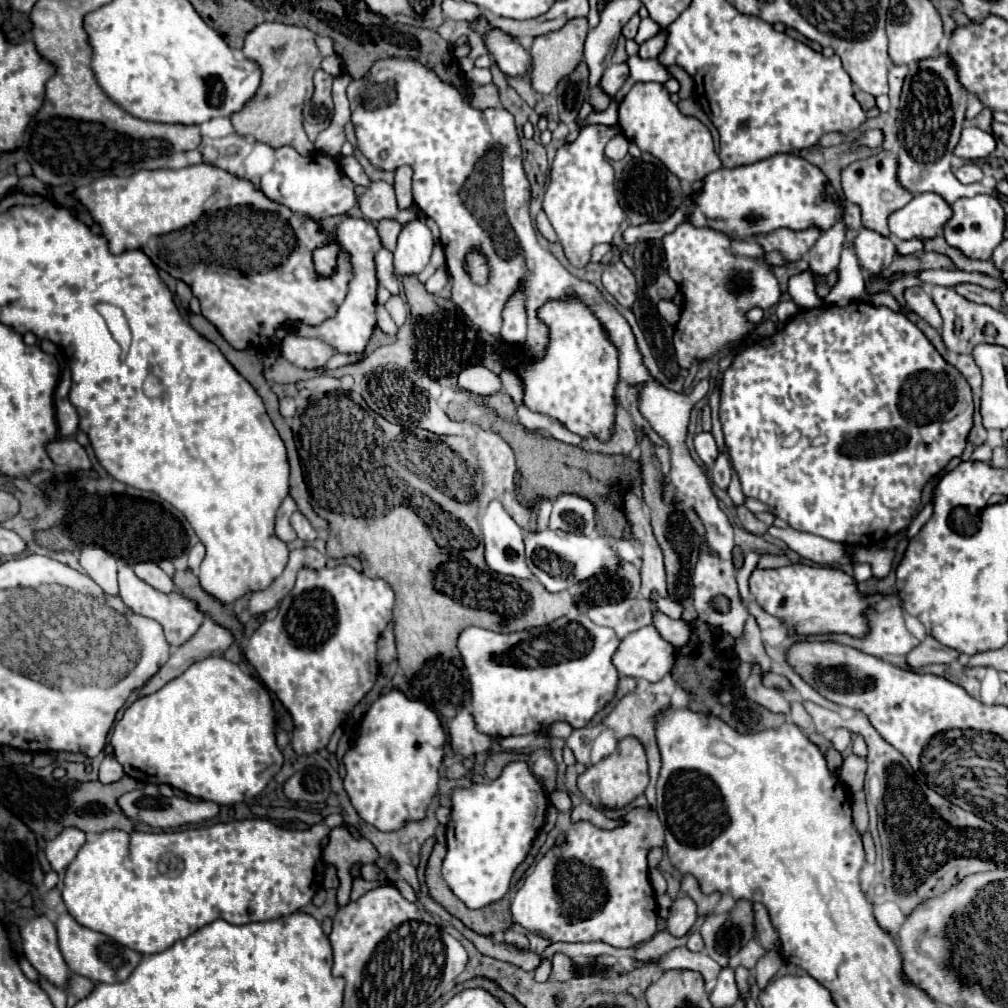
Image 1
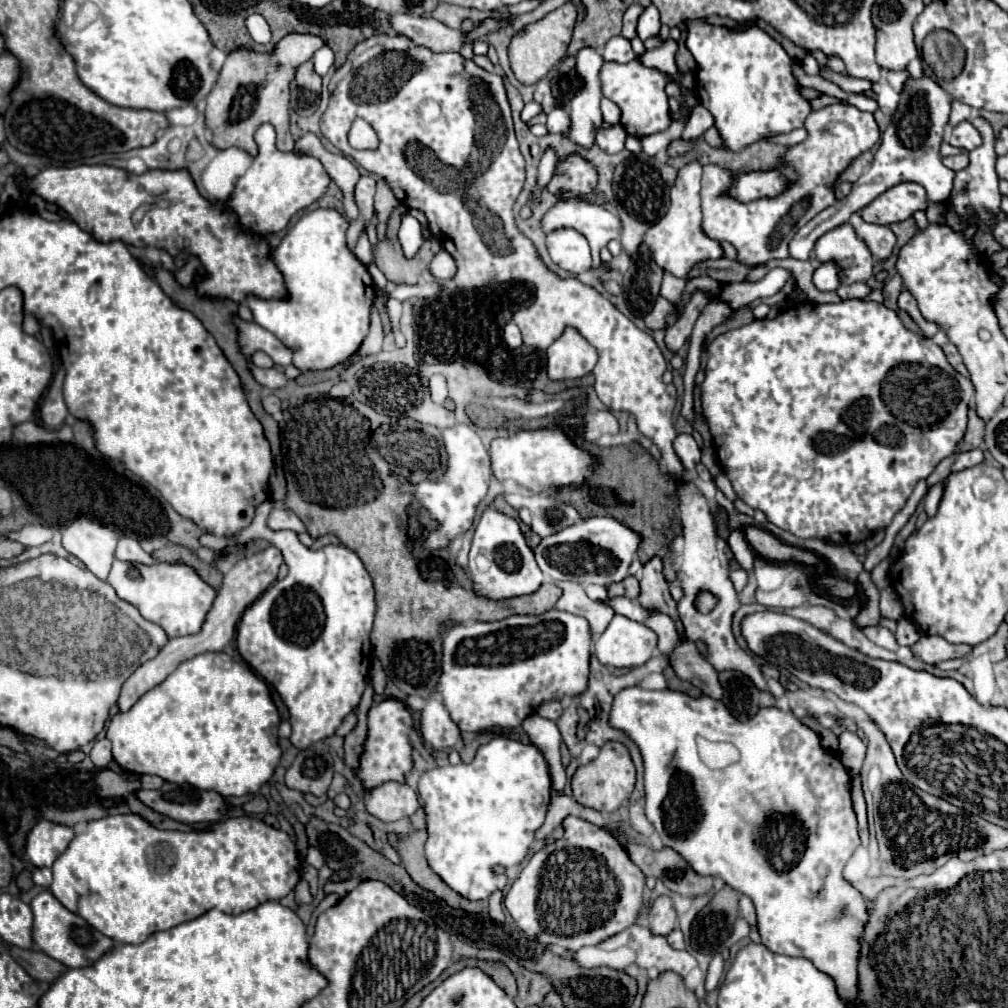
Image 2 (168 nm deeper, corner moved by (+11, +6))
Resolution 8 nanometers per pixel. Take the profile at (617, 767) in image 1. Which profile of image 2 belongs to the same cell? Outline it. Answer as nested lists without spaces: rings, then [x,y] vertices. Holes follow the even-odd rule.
[[[621,742],[605,744],[601,748],[601,754],[595,760],[591,760],[585,766],[579,766],[571,782],[573,798],[581,806],[587,806],[599,812],[615,812],[625,800],[629,800],[633,786],[635,786],[635,766],[629,758],[627,748]]]

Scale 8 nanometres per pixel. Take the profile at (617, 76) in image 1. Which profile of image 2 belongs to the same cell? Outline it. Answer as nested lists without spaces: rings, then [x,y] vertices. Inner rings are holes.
[[[615,36],[605,44],[603,58],[605,60],[613,60],[613,62],[631,62],[635,58],[635,52],[633,52],[631,42],[627,38]]]

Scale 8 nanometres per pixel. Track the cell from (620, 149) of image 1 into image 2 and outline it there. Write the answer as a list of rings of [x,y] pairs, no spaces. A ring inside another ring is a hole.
[[[611,124],[597,132],[597,146],[607,154],[617,154],[625,148],[625,138],[627,138],[627,132],[623,130],[623,126]]]

